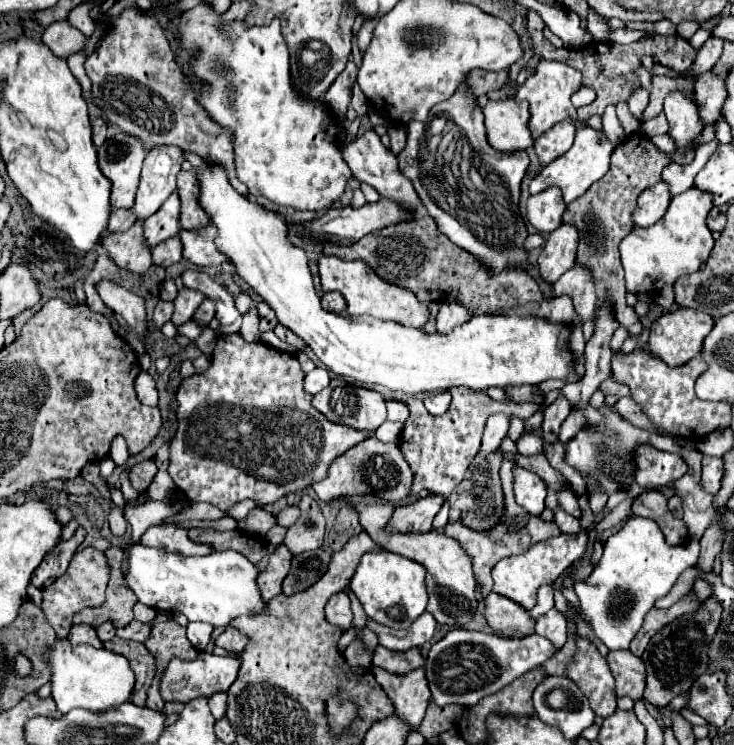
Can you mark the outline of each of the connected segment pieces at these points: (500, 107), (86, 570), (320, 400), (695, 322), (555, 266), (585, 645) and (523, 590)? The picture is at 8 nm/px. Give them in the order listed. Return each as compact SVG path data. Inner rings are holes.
M516 99L488 101L484 107L488 141L496 151L528 149L534 141L528 131L528 103Z
M84 547L80 549L72 561L68 571L58 577L48 589L44 589L44 599L42 599L42 611L48 619L48 623L54 627L58 639L64 639L70 633L72 619L78 611L84 611L88 607L100 607L104 603L104 591L108 585L108 563L102 551L94 547Z
M328 385L314 395L312 405L330 421L356 429L378 429L386 421L384 397L378 391L348 385Z
M680 307L676 311L668 311L658 321L652 323L648 349L654 355L658 355L660 359L664 359L670 367L684 365L702 353L702 343L704 343L706 335L712 331L712 327L714 327L714 319L710 319L710 315L706 315L702 311L690 311L684 307Z
M560 225L546 237L542 255L538 257L542 279L554 283L560 279L574 263L578 249L578 229L570 225Z
M578 637L578 653L574 661L568 665L568 677L586 695L596 715L608 717L616 711L614 677L606 659L588 639Z
M582 529L576 535L560 533L556 537L550 537L550 539L542 541L542 543L532 545L522 555L506 557L492 571L492 577L494 577L494 589L492 591L500 593L500 595L504 595L508 599L518 601L526 609L532 609L536 605L536 591L538 591L538 587L546 585L546 583L552 585L564 569L568 569L574 561L578 561L584 555L586 547L588 547L588 533Z

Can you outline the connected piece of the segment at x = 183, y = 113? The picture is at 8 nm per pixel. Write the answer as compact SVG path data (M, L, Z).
M126 9L112 23L98 51L86 57L84 67L92 79L94 103L104 111L110 123L142 139L144 145L176 145L214 165L226 167L232 187L240 195L246 195L246 187L238 181L234 171L230 131L216 125L196 103L196 91L176 63L174 47L156 17L138 9Z

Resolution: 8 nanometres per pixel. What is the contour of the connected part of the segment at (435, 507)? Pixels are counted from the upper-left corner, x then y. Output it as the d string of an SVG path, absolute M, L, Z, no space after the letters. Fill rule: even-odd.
M430 495L410 505L396 507L390 523L386 525L386 535L394 533L428 533L432 529L432 519L444 503L442 495Z

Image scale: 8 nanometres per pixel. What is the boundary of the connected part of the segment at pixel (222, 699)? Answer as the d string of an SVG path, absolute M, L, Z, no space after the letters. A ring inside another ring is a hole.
M214 693L210 697L210 709L212 709L211 712L216 720L224 717L227 710L227 693ZM216 703L218 703L218 707L216 707Z

